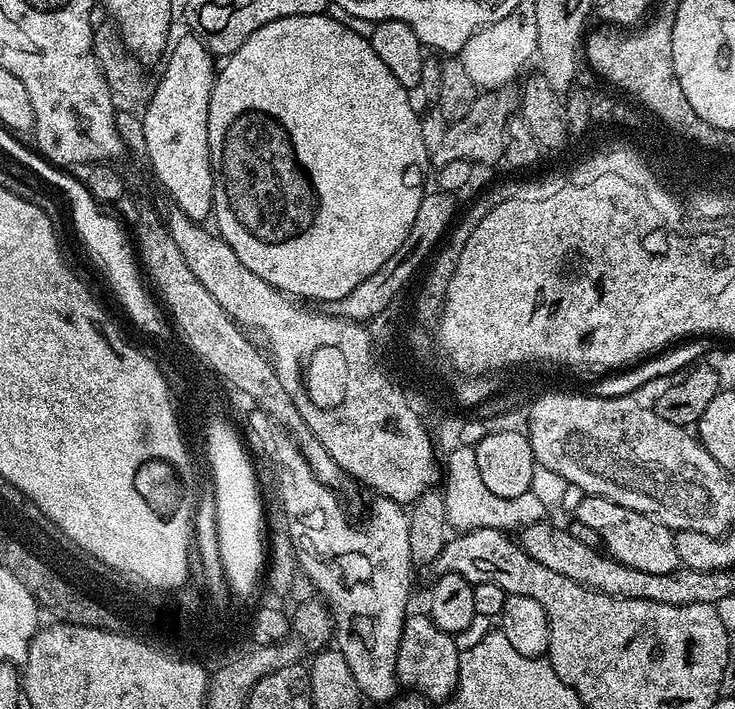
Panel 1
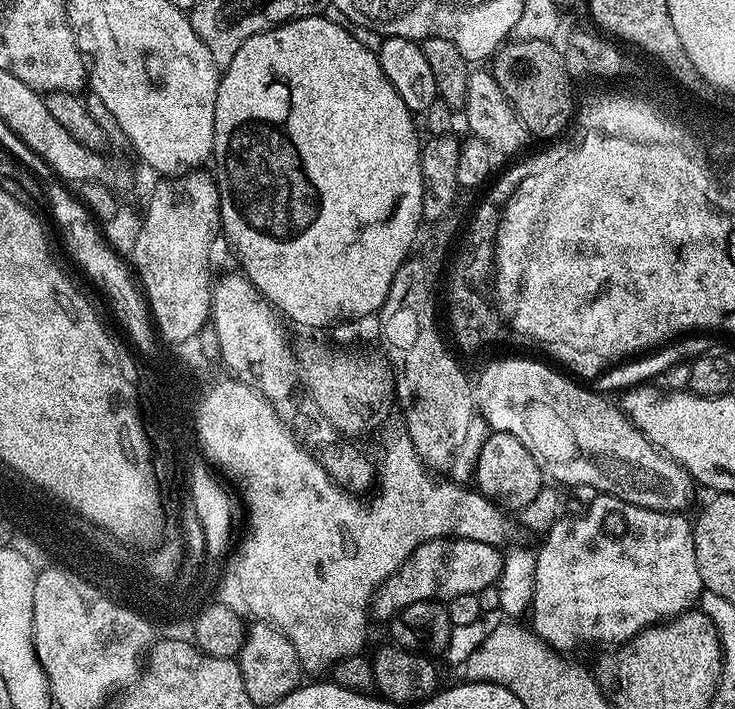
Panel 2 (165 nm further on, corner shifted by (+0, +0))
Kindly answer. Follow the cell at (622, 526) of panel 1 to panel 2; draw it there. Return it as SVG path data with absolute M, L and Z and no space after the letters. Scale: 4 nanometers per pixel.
M626 502L626 512L622 510L622 518L626 520L630 534L626 536L624 544L628 546L630 556L622 558L614 558L614 560L596 560L596 566L590 564L574 564L570 558L572 556L560 556L560 548L558 542L552 542L552 535L548 532L543 533L540 540L540 548L535 549L536 569L534 570L534 594L532 595L532 606L530 609L530 627L537 638L543 644L548 644L554 651L561 654L569 654L575 650L579 644L612 644L608 646L624 646L628 641L633 640L642 630L652 627L653 624L659 624L666 620L671 620L674 616L681 616L683 612L689 611L693 607L692 604L699 598L700 592L705 591L702 578L698 574L698 558L694 554L694 534L692 533L692 524L687 520L687 515L673 514L671 512L659 512L658 510L650 510L642 506L634 506L630 502Z

